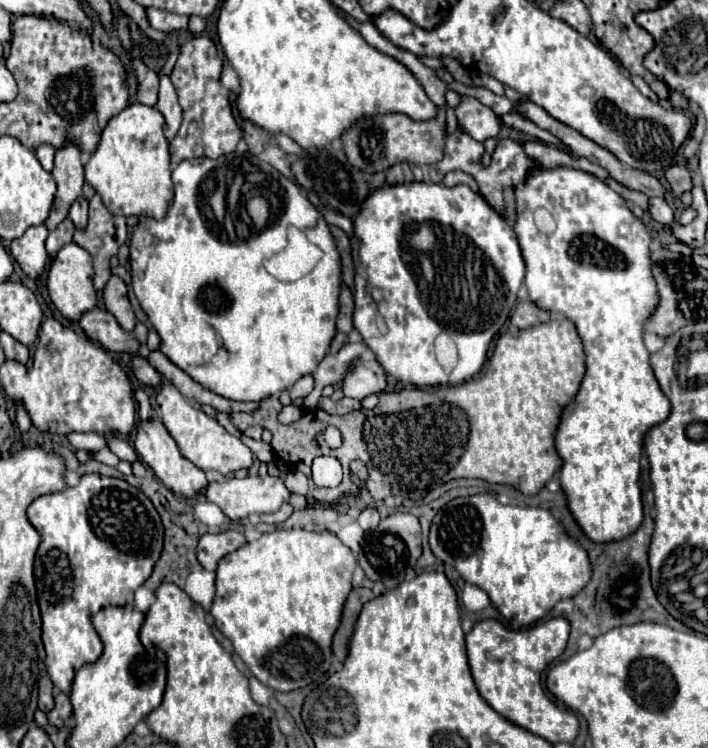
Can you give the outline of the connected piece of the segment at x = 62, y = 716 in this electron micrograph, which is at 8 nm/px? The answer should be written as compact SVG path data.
M55 692L55 708L51 712L47 712L47 718L49 718L49 724L61 728L65 724L65 720L71 716L71 702L69 702L69 696L63 694L63 692Z

